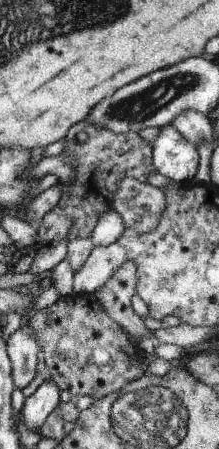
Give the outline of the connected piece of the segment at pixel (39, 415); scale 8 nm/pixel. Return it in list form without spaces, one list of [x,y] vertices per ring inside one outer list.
[[[47,378],[22,406],[22,421],[30,431],[41,429],[52,411],[59,407],[61,391],[54,380]]]

